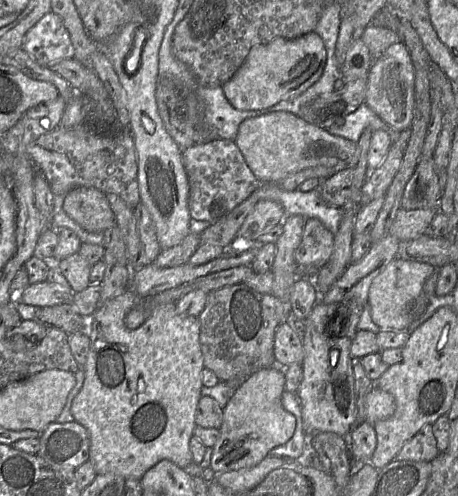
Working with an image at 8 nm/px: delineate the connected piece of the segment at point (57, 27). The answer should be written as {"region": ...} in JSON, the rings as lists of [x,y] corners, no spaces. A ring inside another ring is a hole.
{"region":[[[51,10],[25,35],[22,48],[40,65],[74,59],[74,47],[62,18]]]}

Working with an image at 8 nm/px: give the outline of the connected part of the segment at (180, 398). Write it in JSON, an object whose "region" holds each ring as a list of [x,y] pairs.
{"region":[[[128,288],[120,295],[108,300],[102,306],[99,306],[88,320],[87,332],[90,338],[90,349],[86,363],[83,367],[85,379],[82,388],[74,398],[71,407],[71,414],[74,417],[74,421],[81,424],[88,432],[90,439],[89,461],[93,464],[96,474],[112,473],[122,476],[125,479],[135,478],[139,480],[141,480],[142,476],[150,468],[161,460],[170,460],[182,469],[193,462],[189,442],[196,427],[195,416],[199,399],[202,397],[202,370],[204,369],[203,354],[199,342],[199,318],[193,316],[180,316],[176,312],[176,303],[169,303],[153,310],[151,316],[139,328],[129,330],[125,326],[124,319],[128,312],[134,308],[140,300],[143,299],[140,299],[131,289]]]}

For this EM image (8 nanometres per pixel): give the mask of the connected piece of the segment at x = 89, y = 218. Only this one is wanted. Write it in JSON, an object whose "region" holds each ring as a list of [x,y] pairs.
{"region":[[[76,187],[64,195],[67,215],[89,232],[104,232],[116,224],[105,193],[94,187]]]}

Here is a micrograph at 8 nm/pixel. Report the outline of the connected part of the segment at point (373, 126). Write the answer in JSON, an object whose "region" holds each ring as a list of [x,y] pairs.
{"region":[[[365,102],[343,119],[344,124],[342,126],[331,125],[326,130],[332,135],[340,136],[355,143],[358,142],[365,129],[391,131],[388,124],[382,121]]]}

